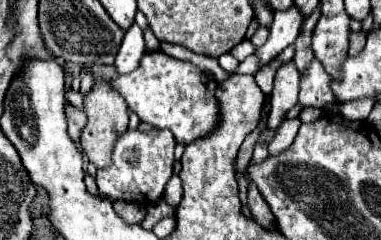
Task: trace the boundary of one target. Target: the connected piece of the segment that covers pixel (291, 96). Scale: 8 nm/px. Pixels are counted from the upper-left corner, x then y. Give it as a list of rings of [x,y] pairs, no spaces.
[[[293,61],[283,63],[275,73],[275,85],[271,93],[271,113],[267,119],[267,127],[275,129],[285,119],[287,111],[297,103],[299,97],[299,73]]]

